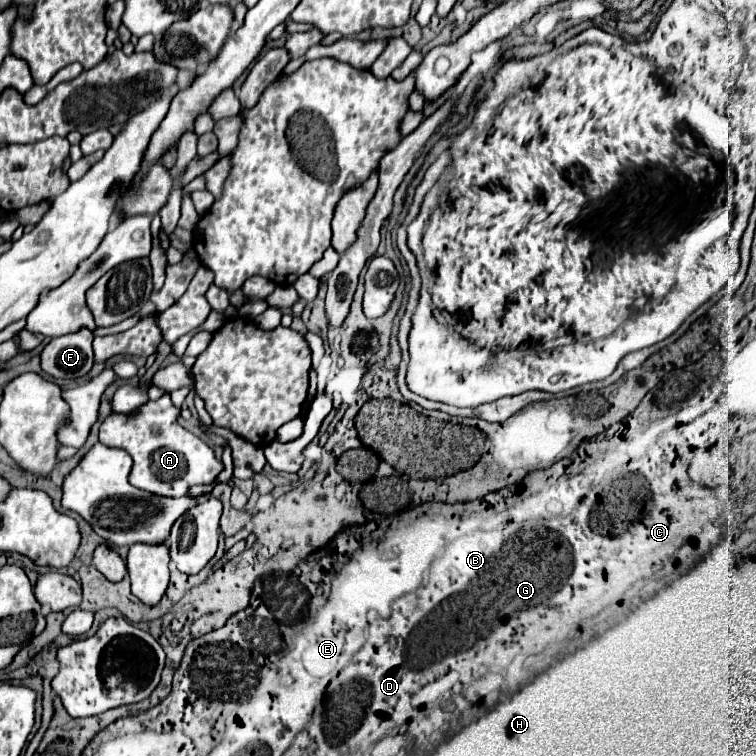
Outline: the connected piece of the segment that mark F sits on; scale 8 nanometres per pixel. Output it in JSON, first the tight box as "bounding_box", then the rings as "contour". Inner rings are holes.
{"bounding_box":[40,328,94,380],"contour":[[[80,328],[74,334],[52,338],[40,356],[42,370],[62,380],[78,380],[86,376],[94,364],[92,338],[94,334],[88,328]]]}

